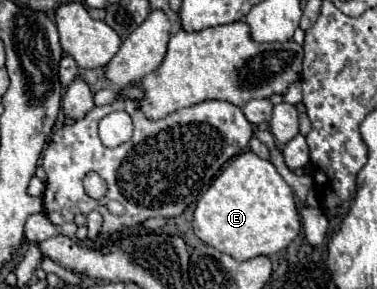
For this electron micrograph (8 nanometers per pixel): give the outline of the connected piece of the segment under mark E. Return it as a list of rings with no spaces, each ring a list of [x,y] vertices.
[[[244,151],[244,153],[236,155],[234,159],[230,159],[226,163],[224,171],[216,177],[216,181],[213,181],[212,185],[198,197],[192,227],[194,227],[196,237],[200,237],[206,245],[234,257],[236,261],[248,261],[258,255],[272,257],[274,253],[284,251],[288,247],[288,243],[300,231],[300,215],[296,209],[294,193],[292,193],[290,185],[280,177],[276,167],[266,159],[260,159],[252,151]]]

